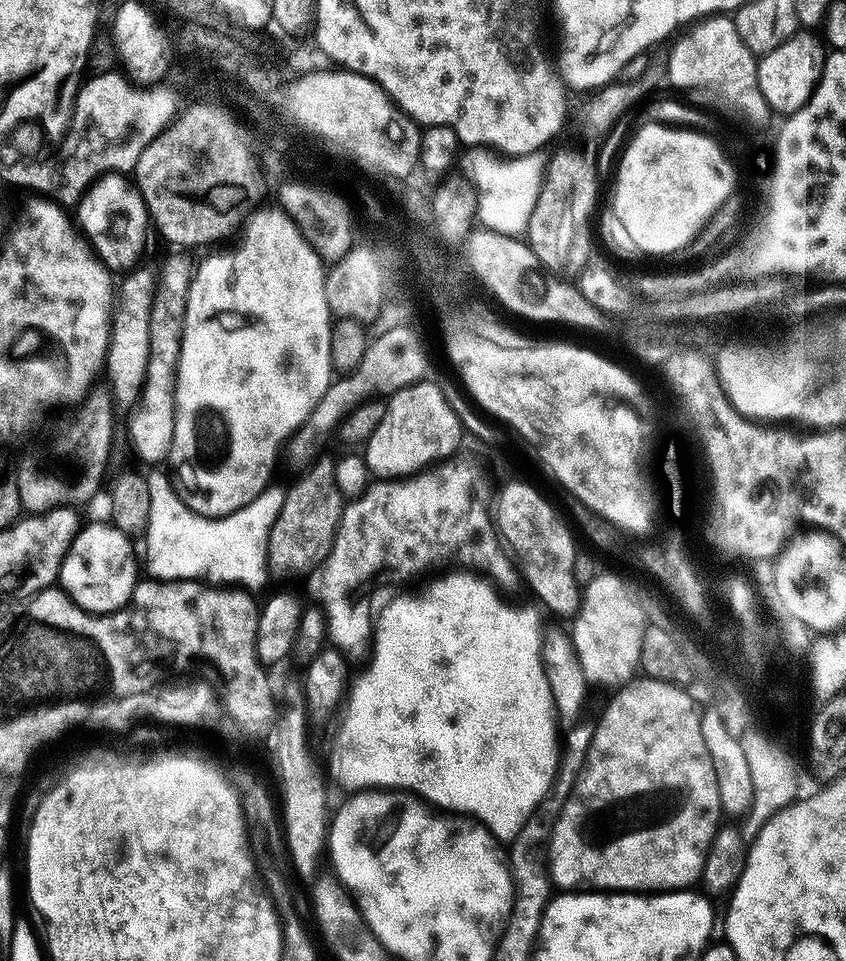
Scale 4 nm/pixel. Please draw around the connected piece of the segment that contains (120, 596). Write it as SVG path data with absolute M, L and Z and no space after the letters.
M104 522L104 524L88 524L85 523L83 527L81 527L80 532L74 538L74 542L70 546L70 550L66 554L66 558L62 562L62 566L60 567L60 579L58 581L59 587L64 589L64 593L75 602L75 604L80 607L86 609L88 612L94 612L97 614L111 614L113 612L117 612L120 608L124 607L125 604L128 603L132 598L132 591L136 589L138 583L138 575L136 576L136 556L138 560L138 552L132 549L132 544L134 544L133 537L127 536L125 532L122 530L118 530L111 522Z

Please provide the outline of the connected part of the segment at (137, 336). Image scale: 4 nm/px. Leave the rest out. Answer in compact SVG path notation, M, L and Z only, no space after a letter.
M132 270L118 284L118 305L112 319L112 341L108 344L106 361L106 377L112 387L112 400L120 408L135 408L140 392L144 389L146 366L150 358L150 310L152 309L152 293L154 276L141 270Z

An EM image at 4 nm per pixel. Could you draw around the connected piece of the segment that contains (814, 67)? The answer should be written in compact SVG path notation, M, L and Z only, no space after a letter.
M798 30L790 39L782 42L782 46L774 46L774 50L763 53L756 62L758 86L771 111L791 114L799 110L814 94L824 73L825 59L825 41L812 30Z

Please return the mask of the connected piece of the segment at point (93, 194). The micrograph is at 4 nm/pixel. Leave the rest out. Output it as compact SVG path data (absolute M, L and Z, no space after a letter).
M105 172L86 191L80 203L75 205L74 216L78 227L92 246L92 251L100 257L109 272L124 274L135 269L148 244L150 217L144 199L140 197L135 183L127 175Z

